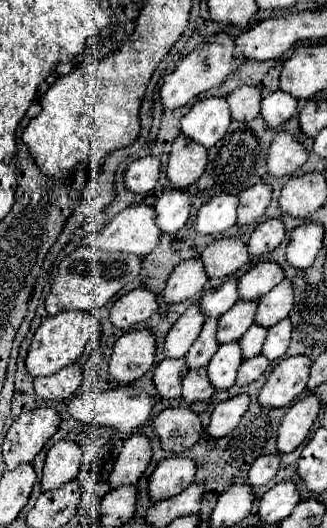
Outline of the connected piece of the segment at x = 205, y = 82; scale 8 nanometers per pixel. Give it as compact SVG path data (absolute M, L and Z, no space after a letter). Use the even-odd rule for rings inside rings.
M220 33L214 37L214 41L208 43L208 49L204 49L204 53L194 51L186 55L176 67L176 71L164 79L164 85L160 89L160 103L164 109L178 109L182 105L190 105L200 97L200 93L220 87L226 81L226 77L234 73L238 67L240 59L234 57L234 41L228 35Z

